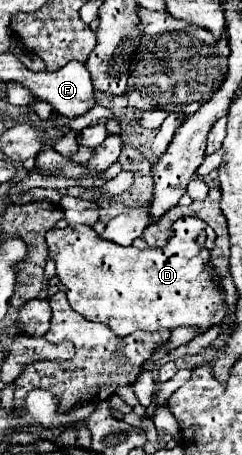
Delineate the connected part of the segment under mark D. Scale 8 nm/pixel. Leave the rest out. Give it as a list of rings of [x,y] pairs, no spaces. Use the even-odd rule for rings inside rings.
[[[185,216],[185,218],[179,218],[173,226],[171,226],[171,238],[167,240],[167,244],[163,248],[145,248],[145,250],[139,250],[135,246],[119,246],[111,240],[105,240],[101,238],[91,226],[67,226],[67,228],[51,228],[45,236],[47,240],[47,246],[49,246],[49,256],[51,260],[55,262],[55,268],[57,268],[57,278],[61,280],[61,284],[67,288],[67,300],[71,304],[71,308],[79,314],[83,314],[83,318],[91,320],[91,322],[101,322],[105,326],[109,326],[113,332],[117,332],[117,336],[129,336],[131,332],[135,330],[161,330],[161,328],[167,328],[167,330],[173,330],[177,326],[199,326],[201,330],[207,330],[211,328],[213,324],[219,324],[225,316],[225,308],[221,306],[223,304],[223,296],[221,296],[221,290],[219,286],[213,282],[213,274],[211,270],[205,266],[207,260],[209,260],[209,250],[205,246],[199,246],[197,244],[197,232],[203,232],[207,228],[207,224],[201,220],[201,218],[195,218],[195,216]]]

